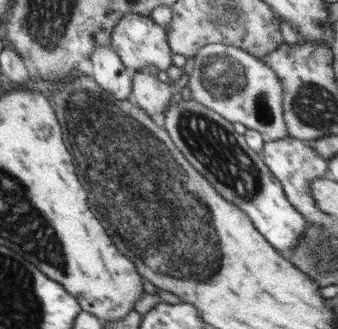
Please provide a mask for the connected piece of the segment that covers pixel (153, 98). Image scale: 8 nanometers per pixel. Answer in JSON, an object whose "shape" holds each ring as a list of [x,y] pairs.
{"shape":[[[145,68],[132,74],[132,101],[161,125],[172,106],[174,92],[173,82],[161,81],[153,69]]]}

